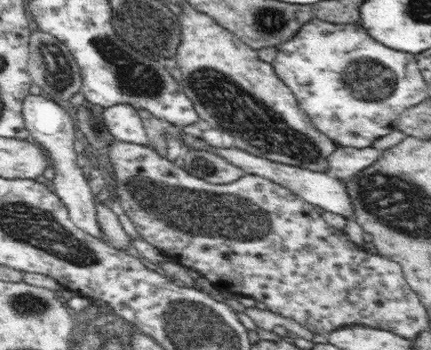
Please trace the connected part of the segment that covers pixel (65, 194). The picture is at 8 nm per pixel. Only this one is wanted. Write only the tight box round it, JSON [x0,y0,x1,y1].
[22,94,104,241]

